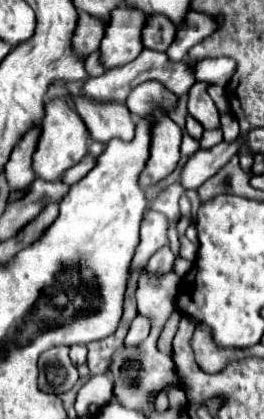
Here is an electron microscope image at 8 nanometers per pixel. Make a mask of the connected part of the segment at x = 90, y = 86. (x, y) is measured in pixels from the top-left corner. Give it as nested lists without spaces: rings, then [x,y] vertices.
[[[145,48],[135,60],[131,60],[129,64],[125,66],[117,66],[117,68],[111,68],[107,70],[103,76],[99,78],[89,78],[83,88],[81,88],[81,96],[93,100],[93,102],[125,102],[125,98],[129,96],[129,92],[139,86],[141,82],[147,82],[147,80],[157,80],[161,82],[167,90],[171,90],[173,94],[177,96],[183,96],[189,86],[195,82],[193,78],[193,72],[195,68],[191,66],[189,60],[183,60],[183,62],[173,62],[169,60],[169,56],[165,52],[155,52],[155,50],[149,50]]]

